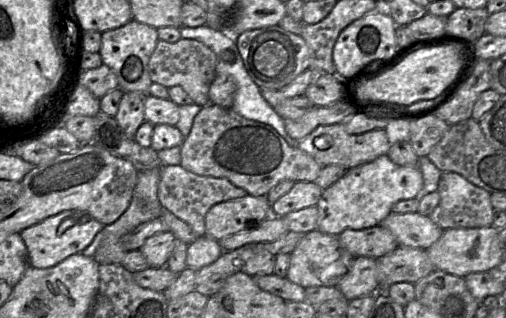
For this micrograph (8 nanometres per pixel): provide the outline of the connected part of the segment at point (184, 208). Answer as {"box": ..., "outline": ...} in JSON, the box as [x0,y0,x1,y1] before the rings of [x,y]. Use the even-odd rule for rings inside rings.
{"box":[158,164,247,237],"outline":[[[180,164],[161,167],[158,198],[162,207],[187,223],[198,237],[207,236],[205,216],[212,206],[247,194],[244,189],[235,186],[225,178],[197,175],[187,171]]]}

